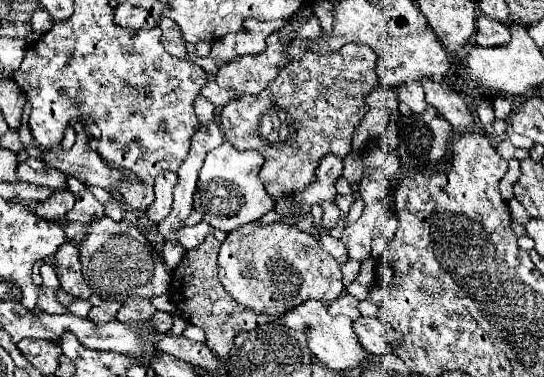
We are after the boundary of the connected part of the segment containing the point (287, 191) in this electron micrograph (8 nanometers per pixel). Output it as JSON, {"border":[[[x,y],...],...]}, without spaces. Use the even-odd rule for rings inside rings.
{"border":[[[288,45],[286,55],[290,61],[278,67],[278,75],[274,77],[274,81],[270,81],[270,85],[266,85],[266,89],[262,89],[262,93],[242,95],[230,101],[220,113],[220,127],[226,141],[236,145],[238,149],[256,149],[264,153],[266,165],[262,167],[260,181],[274,201],[294,195],[296,191],[312,185],[316,181],[314,171],[318,167],[318,161],[326,153],[348,155],[352,151],[354,129],[368,113],[364,97],[376,87],[376,55],[370,47],[346,45],[338,53],[318,55],[306,51],[300,45]]]}

